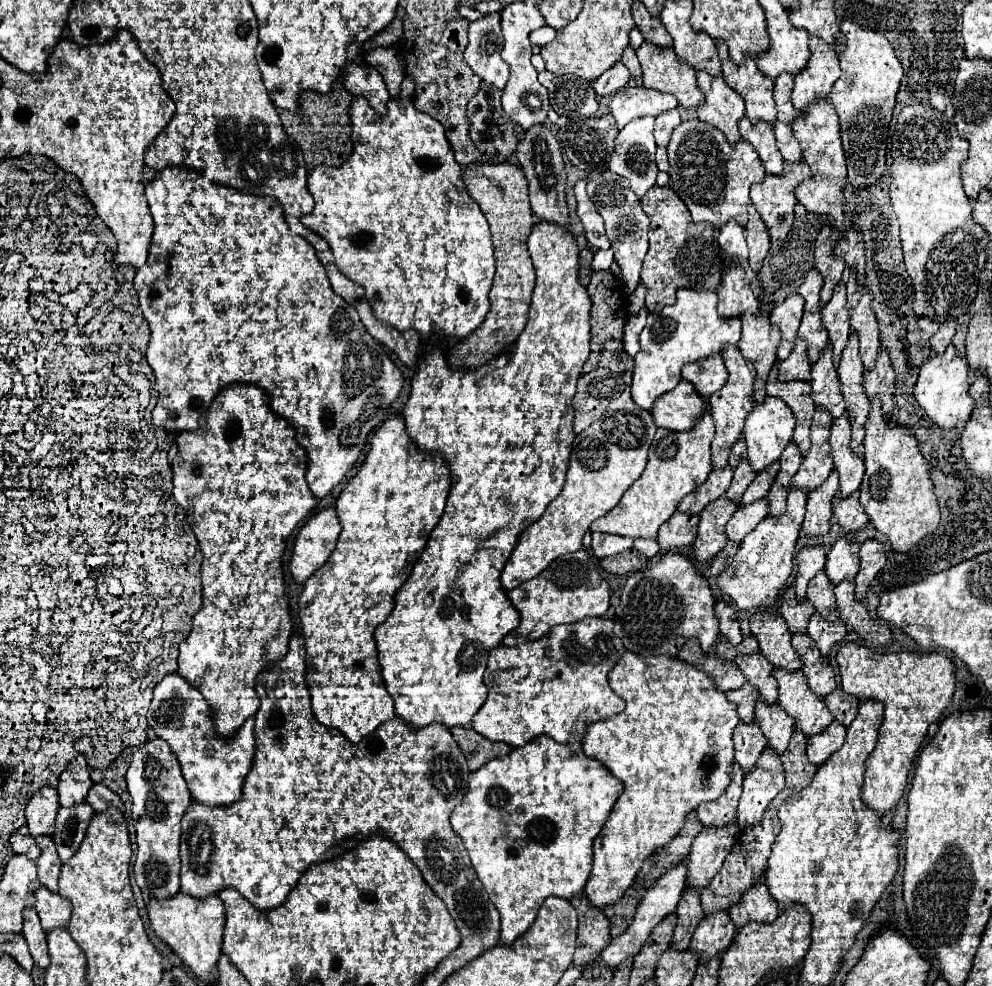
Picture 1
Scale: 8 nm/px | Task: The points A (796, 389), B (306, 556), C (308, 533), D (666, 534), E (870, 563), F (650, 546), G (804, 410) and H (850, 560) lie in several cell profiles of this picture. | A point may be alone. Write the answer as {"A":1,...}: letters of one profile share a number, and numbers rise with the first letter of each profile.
{"A":1,"B":2,"C":2,"D":3,"E":4,"F":5,"G":1,"H":6}

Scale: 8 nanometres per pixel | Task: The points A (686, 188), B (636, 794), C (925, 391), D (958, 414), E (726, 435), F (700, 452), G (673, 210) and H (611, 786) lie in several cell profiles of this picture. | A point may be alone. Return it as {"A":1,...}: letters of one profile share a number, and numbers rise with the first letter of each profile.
{"A":1,"B":2,"C":3,"D":3,"E":4,"F":5,"G":6,"H":7}

